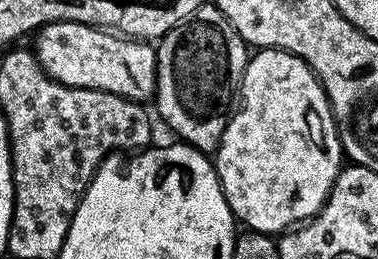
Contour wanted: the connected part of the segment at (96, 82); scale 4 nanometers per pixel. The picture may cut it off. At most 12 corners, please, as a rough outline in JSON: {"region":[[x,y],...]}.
{"region":[[73,20],[35,33],[36,60],[71,88],[148,102],[156,48]]}

